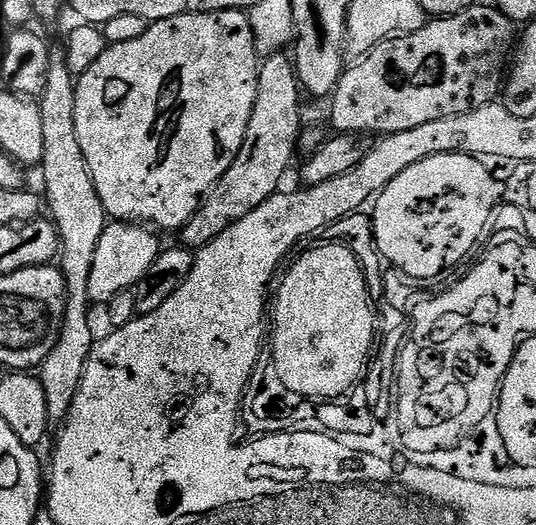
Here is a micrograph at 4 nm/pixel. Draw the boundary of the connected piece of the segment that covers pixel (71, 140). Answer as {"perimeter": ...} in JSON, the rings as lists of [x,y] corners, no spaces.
{"perimeter":[[[57,44],[53,45],[50,49],[49,54],[49,72],[48,72],[48,80],[46,80],[46,86],[38,97],[38,103],[40,105],[40,110],[42,114],[42,125],[43,125],[43,141],[44,141],[44,152],[43,158],[40,163],[40,170],[42,170],[42,174],[44,176],[44,192],[43,195],[46,197],[46,208],[48,208],[52,213],[50,213],[51,219],[54,221],[56,226],[56,235],[60,237],[60,247],[58,252],[58,267],[61,272],[64,274],[64,281],[66,282],[66,302],[64,303],[64,321],[62,322],[62,326],[60,327],[60,337],[58,338],[58,342],[54,346],[54,350],[50,350],[50,354],[45,358],[44,363],[40,365],[38,369],[38,379],[40,385],[42,386],[42,390],[46,390],[46,410],[48,411],[48,423],[52,426],[60,426],[63,425],[64,419],[68,416],[68,411],[70,410],[70,406],[74,402],[74,398],[78,394],[78,386],[82,382],[82,374],[86,370],[86,362],[90,358],[90,354],[92,353],[94,347],[94,339],[92,340],[92,320],[88,317],[88,308],[90,309],[90,305],[92,304],[92,299],[90,298],[90,290],[88,289],[88,283],[90,282],[90,269],[94,267],[94,254],[98,250],[98,238],[102,238],[102,234],[104,233],[104,227],[107,226],[110,222],[110,217],[107,212],[105,212],[104,207],[102,206],[102,198],[98,198],[98,190],[94,190],[94,182],[91,174],[89,173],[89,168],[86,166],[85,154],[82,153],[82,146],[78,143],[78,134],[77,127],[75,125],[75,117],[74,117],[74,108],[77,105],[76,100],[76,78],[72,74],[69,66],[66,62],[65,50],[63,45]]]}

